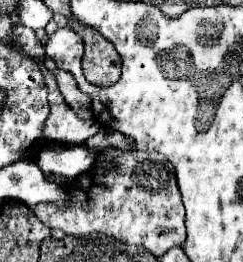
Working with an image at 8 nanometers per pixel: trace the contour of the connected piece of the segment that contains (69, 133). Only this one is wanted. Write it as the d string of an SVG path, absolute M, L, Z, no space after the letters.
M39 60L39 70L43 70L43 78L47 82L49 88L49 118L45 122L45 138L47 140L59 140L59 142L75 142L81 144L85 142L89 136L99 132L99 122L91 120L81 120L65 102L65 98L61 96L55 76L49 74L49 70L45 68L43 60Z

